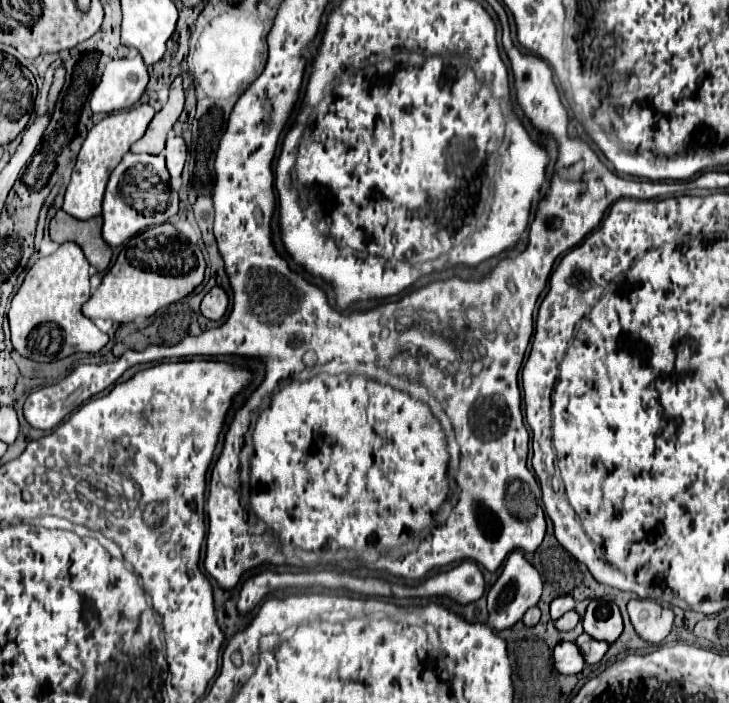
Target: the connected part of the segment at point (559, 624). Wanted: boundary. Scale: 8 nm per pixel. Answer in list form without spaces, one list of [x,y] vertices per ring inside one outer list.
[[[568,611],[568,613],[564,613],[558,621],[554,621],[554,625],[556,625],[556,629],[560,629],[560,631],[570,631],[570,629],[576,627],[578,621],[580,621],[578,613],[576,613],[576,611]]]

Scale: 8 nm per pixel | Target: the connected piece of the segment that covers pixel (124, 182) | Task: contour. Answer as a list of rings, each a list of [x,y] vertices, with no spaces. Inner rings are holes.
[[[126,153],[120,165],[112,171],[110,181],[106,185],[104,203],[102,203],[102,237],[114,247],[142,231],[150,225],[166,223],[172,215],[178,213],[178,205],[172,205],[172,189],[168,185],[170,175],[164,163],[164,155],[136,155]]]

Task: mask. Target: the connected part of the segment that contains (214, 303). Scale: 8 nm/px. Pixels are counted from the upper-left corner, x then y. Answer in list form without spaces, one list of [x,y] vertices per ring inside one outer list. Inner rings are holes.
[[[214,285],[202,299],[202,315],[212,319],[212,321],[218,321],[224,313],[226,313],[226,307],[228,307],[228,293],[220,287],[220,285]]]

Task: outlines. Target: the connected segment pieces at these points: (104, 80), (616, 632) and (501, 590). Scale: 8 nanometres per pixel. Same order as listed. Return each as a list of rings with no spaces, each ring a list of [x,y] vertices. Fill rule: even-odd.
[[[134,57],[134,59],[116,59],[110,61],[100,77],[100,83],[92,89],[90,95],[90,109],[94,113],[112,113],[112,111],[120,111],[120,109],[128,109],[132,107],[144,93],[148,85],[148,71],[146,65],[142,61],[142,57]]]
[[[592,599],[582,617],[584,633],[596,639],[614,643],[622,633],[622,615],[616,603],[606,599]]]
[[[514,551],[506,559],[498,581],[488,591],[488,625],[494,631],[504,631],[504,629],[512,627],[514,623],[518,623],[522,619],[526,609],[530,609],[530,607],[534,607],[538,603],[540,595],[542,595],[540,573],[524,559],[524,555],[520,551]]]

